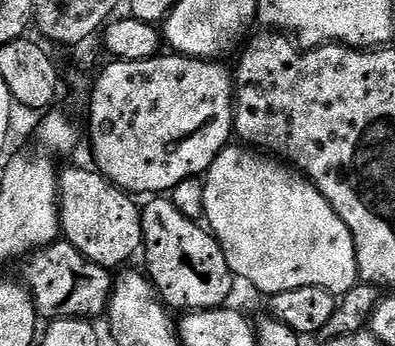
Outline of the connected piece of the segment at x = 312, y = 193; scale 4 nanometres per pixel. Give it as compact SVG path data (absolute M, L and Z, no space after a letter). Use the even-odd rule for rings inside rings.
M231 144L227 146L226 149L220 152L220 156L216 156L216 160L204 175L204 208L206 209L204 215L205 221L208 223L209 229L212 231L214 237L217 238L218 243L221 244L222 251L228 260L231 271L241 281L243 278L244 281L251 282L256 289L263 290L263 295L269 296L271 294L279 294L280 292L288 292L292 288L319 286L325 290L332 291L335 296L341 296L347 294L359 281L354 237L352 236L352 232L348 232L348 224L344 224L340 220L340 216L332 208L332 204L328 204L326 197L315 188L313 182L305 174L299 172L297 169L291 168L285 161L279 160L277 157L267 156L257 149L247 148L242 144Z

